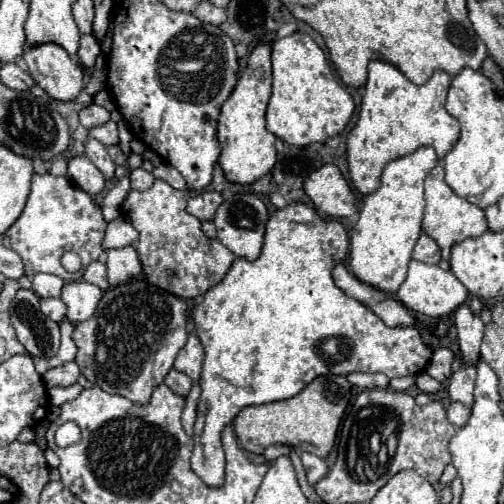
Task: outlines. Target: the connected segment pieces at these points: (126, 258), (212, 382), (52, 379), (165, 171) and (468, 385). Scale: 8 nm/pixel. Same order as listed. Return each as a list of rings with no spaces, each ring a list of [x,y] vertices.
[[[134,246],[106,250],[106,266],[108,266],[108,282],[112,286],[124,284],[142,274],[142,262]]]
[[[294,202],[294,204],[288,204],[286,208],[282,210],[276,210],[272,214],[272,218],[268,220],[266,224],[266,238],[264,238],[264,246],[262,246],[262,254],[250,262],[250,260],[244,260],[244,258],[238,258],[228,274],[222,278],[222,282],[218,282],[214,288],[210,288],[204,296],[204,302],[194,306],[192,310],[192,318],[194,318],[194,324],[196,324],[196,332],[198,332],[198,338],[206,350],[206,360],[204,360],[204,370],[202,370],[202,376],[200,376],[200,386],[202,386],[202,396],[200,396],[200,402],[198,402],[198,418],[196,418],[196,426],[194,426],[194,452],[192,452],[192,470],[208,484],[208,486],[222,486],[224,484],[224,450],[222,450],[222,442],[220,442],[220,432],[224,430],[224,426],[228,426],[236,414],[244,408],[244,406],[250,406],[250,404],[268,404],[268,402],[276,402],[276,400],[286,400],[286,398],[292,398],[296,396],[306,384],[310,384],[316,376],[322,376],[322,374],[352,374],[352,372],[382,372],[386,374],[388,378],[396,378],[396,376],[416,376],[418,372],[424,370],[424,366],[428,364],[428,360],[432,358],[432,348],[428,344],[424,344],[424,338],[422,338],[422,332],[426,328],[418,328],[418,326],[386,326],[370,308],[366,308],[362,302],[346,296],[344,290],[340,290],[332,278],[332,268],[334,264],[340,264],[346,260],[346,254],[348,254],[348,246],[350,246],[350,240],[348,240],[348,232],[346,228],[338,222],[338,220],[326,220],[322,216],[318,216],[318,212],[308,206],[308,204],[302,204],[302,202]]]
[[[68,362],[64,366],[58,366],[58,368],[52,368],[44,374],[44,384],[46,388],[54,388],[54,386],[72,386],[76,384],[80,376],[80,368],[76,362]]]
[[[160,164],[160,166],[156,166],[154,170],[152,170],[152,174],[156,176],[156,178],[160,178],[160,180],[164,180],[164,182],[168,182],[172,188],[176,188],[176,190],[186,190],[186,182],[184,182],[184,178],[182,178],[182,174],[174,168],[174,166],[170,166],[170,164]]]
[[[468,366],[468,368],[462,368],[462,370],[454,372],[452,380],[448,384],[450,398],[456,400],[456,402],[466,404],[470,408],[472,402],[474,402],[474,396],[472,396],[474,380],[476,380],[476,368],[474,366]]]

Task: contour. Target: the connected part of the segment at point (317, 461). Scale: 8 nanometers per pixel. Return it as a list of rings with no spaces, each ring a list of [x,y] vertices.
[[[302,452],[302,464],[306,468],[306,474],[308,474],[308,482],[310,484],[316,484],[318,480],[324,478],[324,474],[328,472],[328,466],[324,462],[324,458],[316,456],[316,454],[310,454],[310,452]]]

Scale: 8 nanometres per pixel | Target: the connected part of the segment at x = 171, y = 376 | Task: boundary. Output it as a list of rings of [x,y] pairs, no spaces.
[[[172,368],[168,374],[166,374],[166,380],[164,380],[168,386],[172,386],[172,390],[176,390],[176,394],[180,394],[180,396],[186,396],[188,392],[190,392],[190,388],[192,388],[192,380],[184,374],[184,372],[180,372],[180,370],[176,370],[176,368]]]

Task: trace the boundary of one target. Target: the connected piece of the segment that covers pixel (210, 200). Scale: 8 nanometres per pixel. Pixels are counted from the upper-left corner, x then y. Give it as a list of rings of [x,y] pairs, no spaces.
[[[206,190],[206,192],[200,192],[192,198],[188,198],[188,206],[186,206],[186,212],[196,216],[198,220],[212,220],[214,214],[216,214],[216,208],[222,204],[222,196],[214,190]]]

